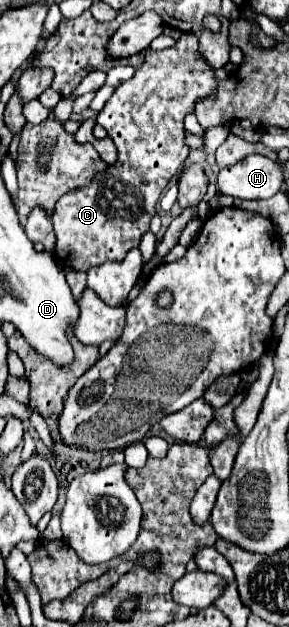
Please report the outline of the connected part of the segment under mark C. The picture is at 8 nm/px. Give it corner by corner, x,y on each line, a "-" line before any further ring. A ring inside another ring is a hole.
183,33
175,47
165,51
145,49
145,63
135,69
131,81
119,85
113,97
107,101
103,111
97,115
97,123
107,129
108,135
115,141
119,159
115,165
107,167
103,173
97,173
89,187
77,189
75,193
65,193
53,213
53,227
57,235
57,249
55,257
59,265
71,267
77,271
89,271
91,267
103,265
107,261
123,261
129,249
137,247
141,235
149,231
149,223
157,213
157,203
167,187
169,179
177,173
179,165
187,157
187,145
183,143
183,119
187,113
193,111
195,101
207,97
215,91
215,77
211,67
203,61
197,35

